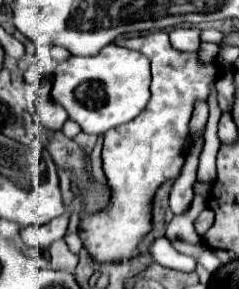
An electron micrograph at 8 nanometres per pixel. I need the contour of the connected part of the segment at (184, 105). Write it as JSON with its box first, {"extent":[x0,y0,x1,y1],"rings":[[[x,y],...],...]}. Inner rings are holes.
{"extent":[78,32,216,264],"rings":[[[152,32],[146,36],[134,36],[134,38],[118,38],[120,46],[132,48],[148,56],[152,64],[152,98],[132,122],[126,122],[122,126],[116,126],[104,134],[104,148],[102,148],[102,168],[110,186],[110,202],[100,212],[84,212],[80,214],[78,222],[78,236],[84,242],[90,258],[98,264],[104,262],[124,262],[140,256],[138,244],[144,240],[144,236],[152,230],[152,202],[156,196],[156,190],[166,182],[178,178],[182,166],[184,166],[184,150],[188,146],[188,124],[192,118],[192,108],[198,98],[208,98],[208,82],[214,82],[216,78],[216,64],[204,66],[198,62],[196,52],[178,52],[170,46],[166,32]]]}

